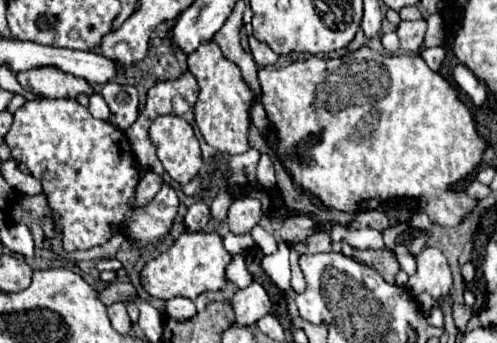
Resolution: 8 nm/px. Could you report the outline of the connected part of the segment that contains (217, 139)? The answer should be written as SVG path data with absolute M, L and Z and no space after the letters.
M213 40L203 42L193 54L189 54L187 64L189 64L189 72L199 82L199 98L195 104L195 122L197 122L201 136L205 138L205 142L211 148L215 148L219 152L227 152L227 154L247 152L251 148L249 146L249 124L251 124L249 112L251 112L251 106L255 100L255 94L249 88L249 84L243 80L237 64L227 60L223 56L221 48L217 46L217 42L213 42Z

